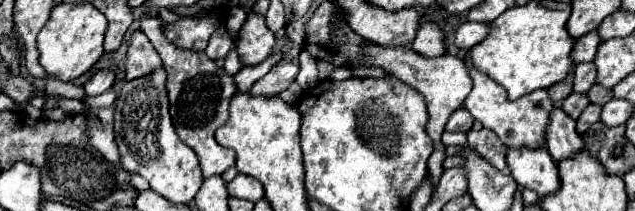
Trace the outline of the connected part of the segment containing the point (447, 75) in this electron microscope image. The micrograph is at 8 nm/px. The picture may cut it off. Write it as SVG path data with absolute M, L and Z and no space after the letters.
M367 43L365 47L361 47L363 53L363 63L355 63L351 67L379 67L383 69L387 75L393 75L395 79L399 79L401 83L413 87L417 93L421 93L425 97L427 103L427 113L429 113L429 121L427 121L427 133L433 140L434 151L427 161L428 172L430 173L434 187L439 184L443 174L443 161L445 160L445 146L441 142L441 135L445 131L445 123L451 117L451 113L463 105L463 99L467 97L467 91L471 91L471 77L467 75L467 67L465 61L455 57L455 55L443 55L439 59L427 59L423 55L417 55L413 49L391 49L391 47L379 47L373 43Z

